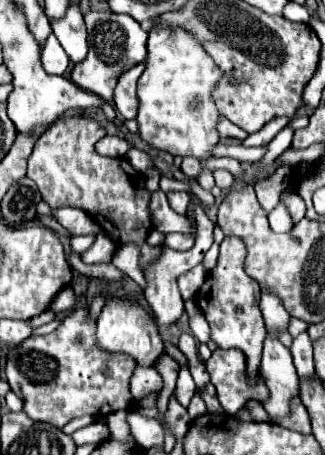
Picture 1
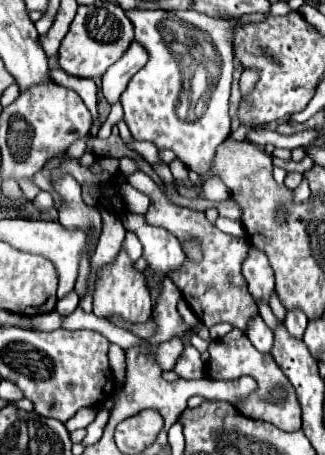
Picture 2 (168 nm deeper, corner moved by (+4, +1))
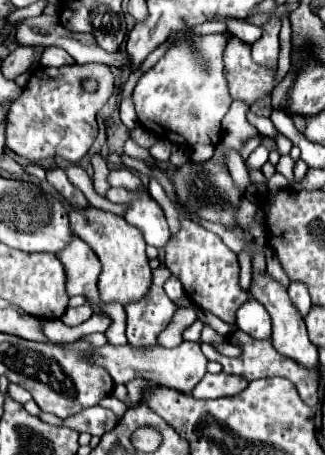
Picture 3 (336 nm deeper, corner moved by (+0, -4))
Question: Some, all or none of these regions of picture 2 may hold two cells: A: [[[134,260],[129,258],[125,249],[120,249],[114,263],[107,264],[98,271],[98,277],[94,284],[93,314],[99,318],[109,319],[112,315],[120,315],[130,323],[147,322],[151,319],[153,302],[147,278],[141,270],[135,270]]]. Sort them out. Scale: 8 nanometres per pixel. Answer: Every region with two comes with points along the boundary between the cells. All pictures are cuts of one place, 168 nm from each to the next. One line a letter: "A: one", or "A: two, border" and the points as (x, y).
A: one

